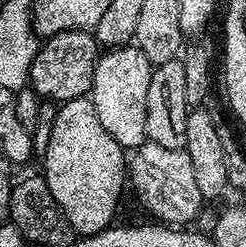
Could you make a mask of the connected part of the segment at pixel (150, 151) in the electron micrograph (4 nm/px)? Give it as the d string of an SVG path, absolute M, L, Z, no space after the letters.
M146 141L135 150L128 161L128 181L149 213L157 222L170 227L189 224L200 211L204 198L195 182L194 167L183 149L162 147Z

